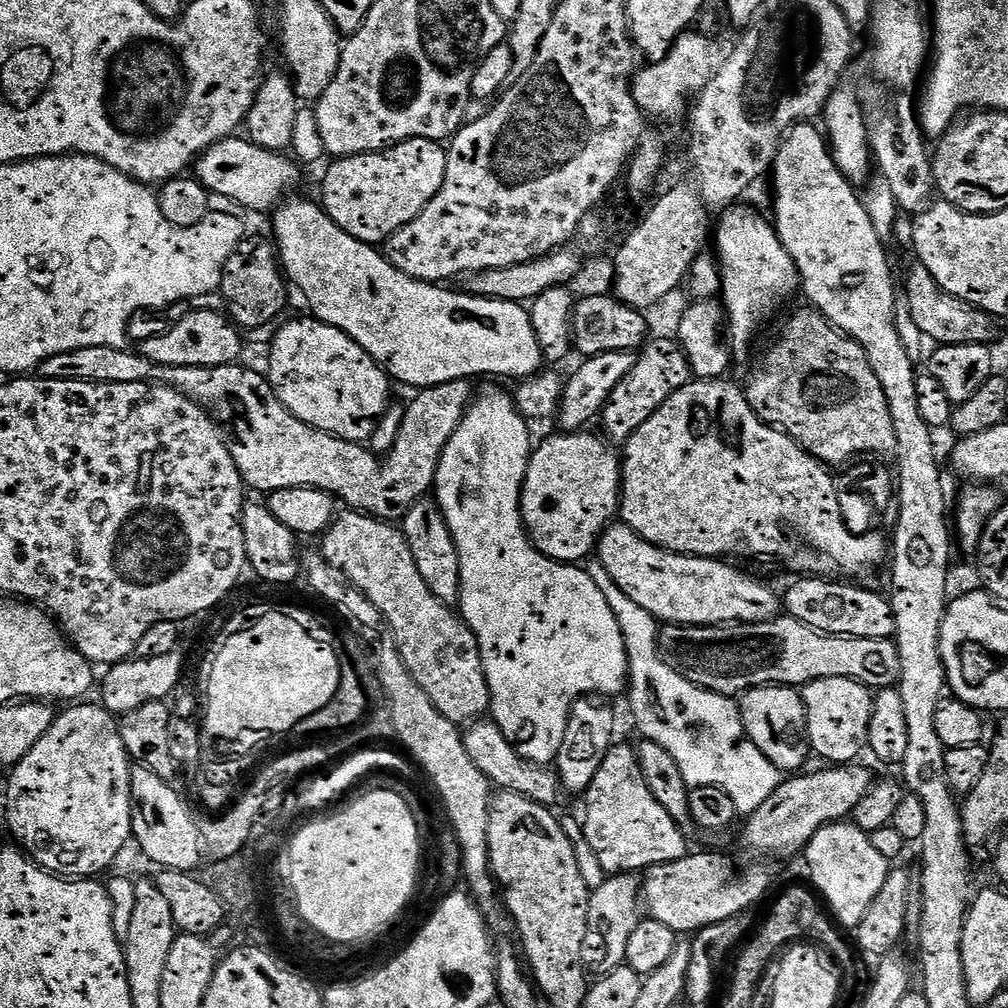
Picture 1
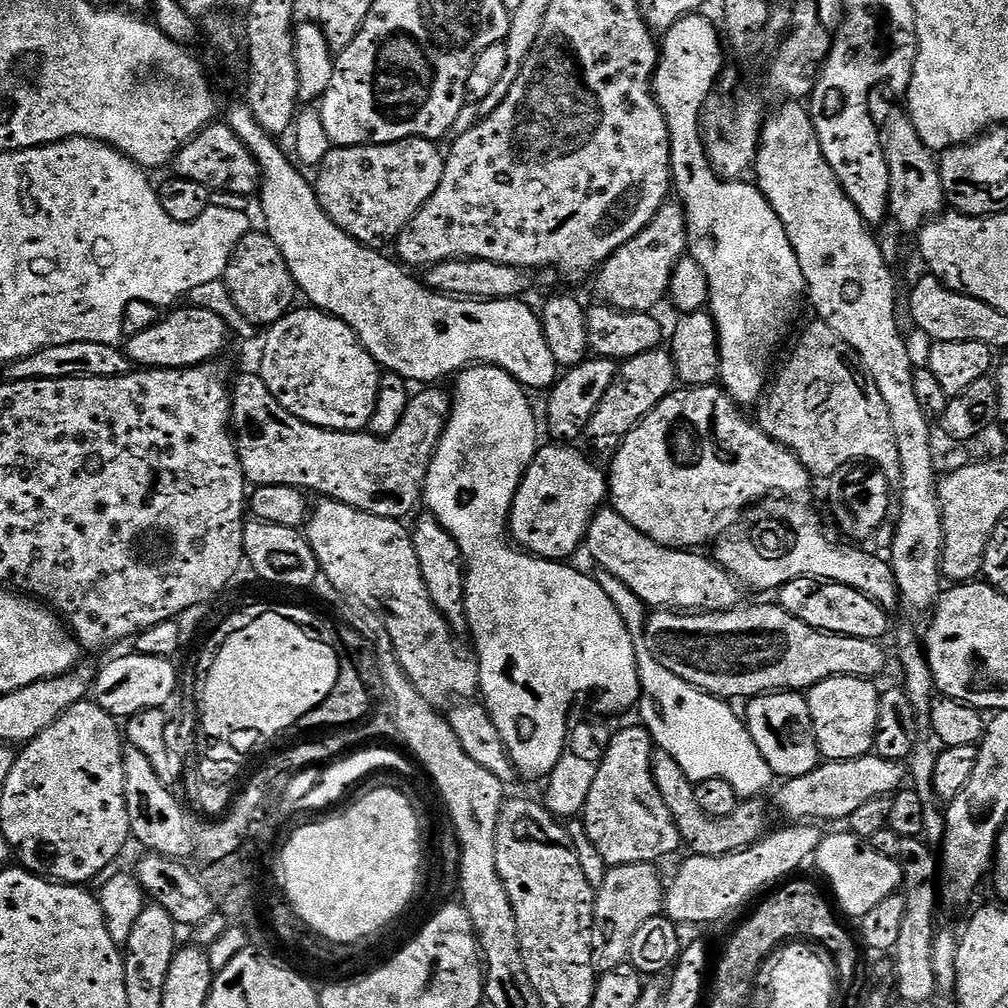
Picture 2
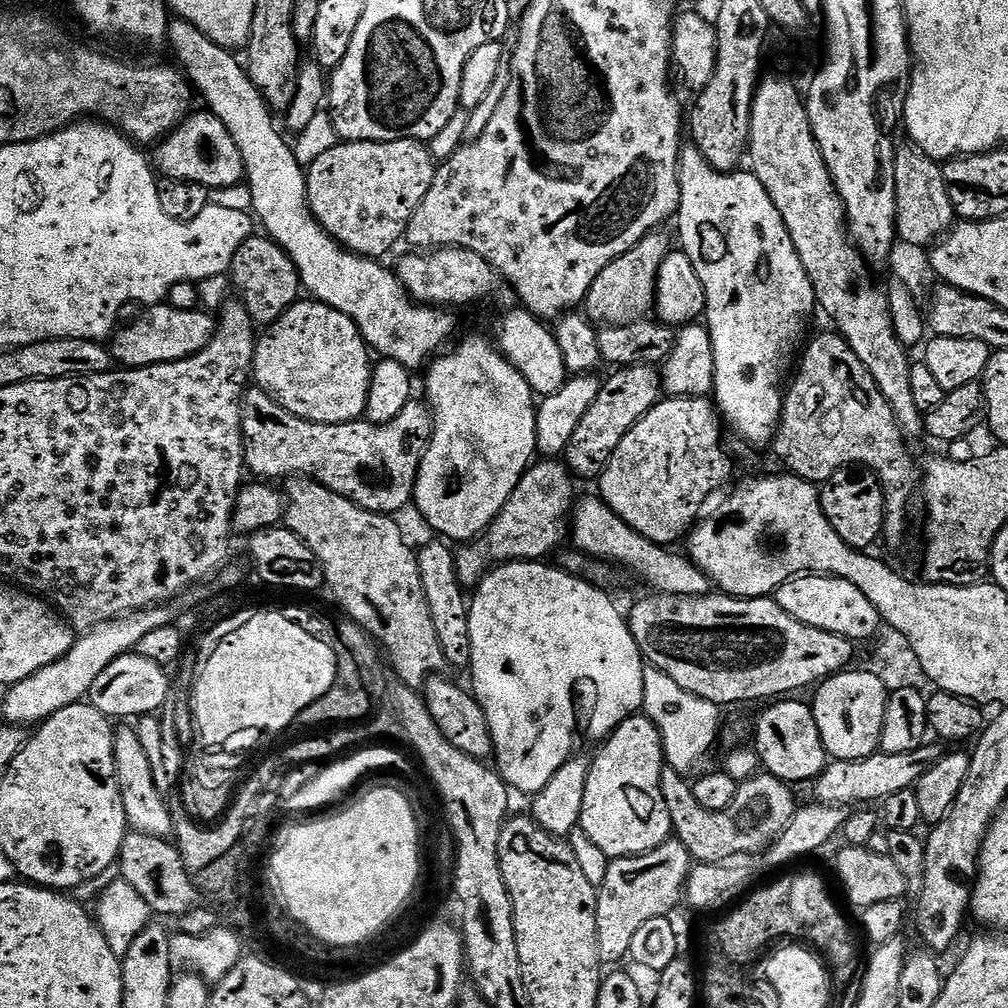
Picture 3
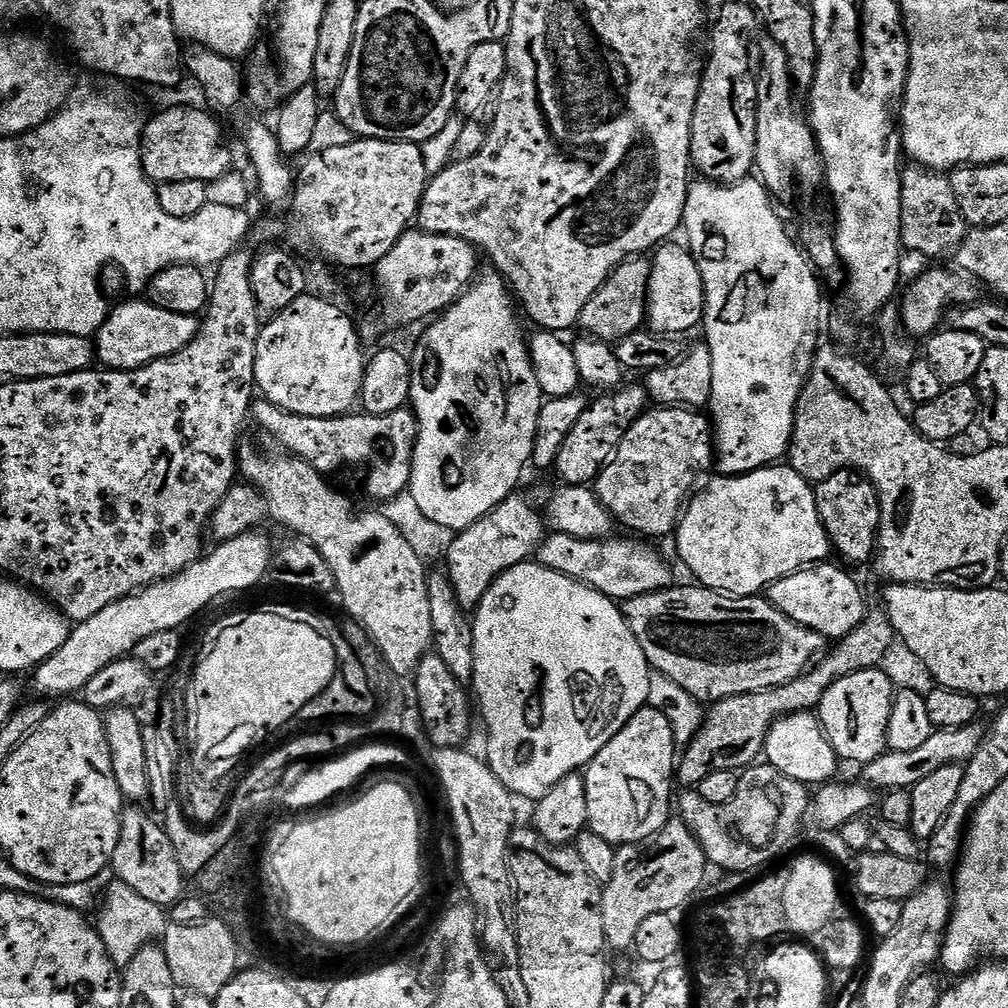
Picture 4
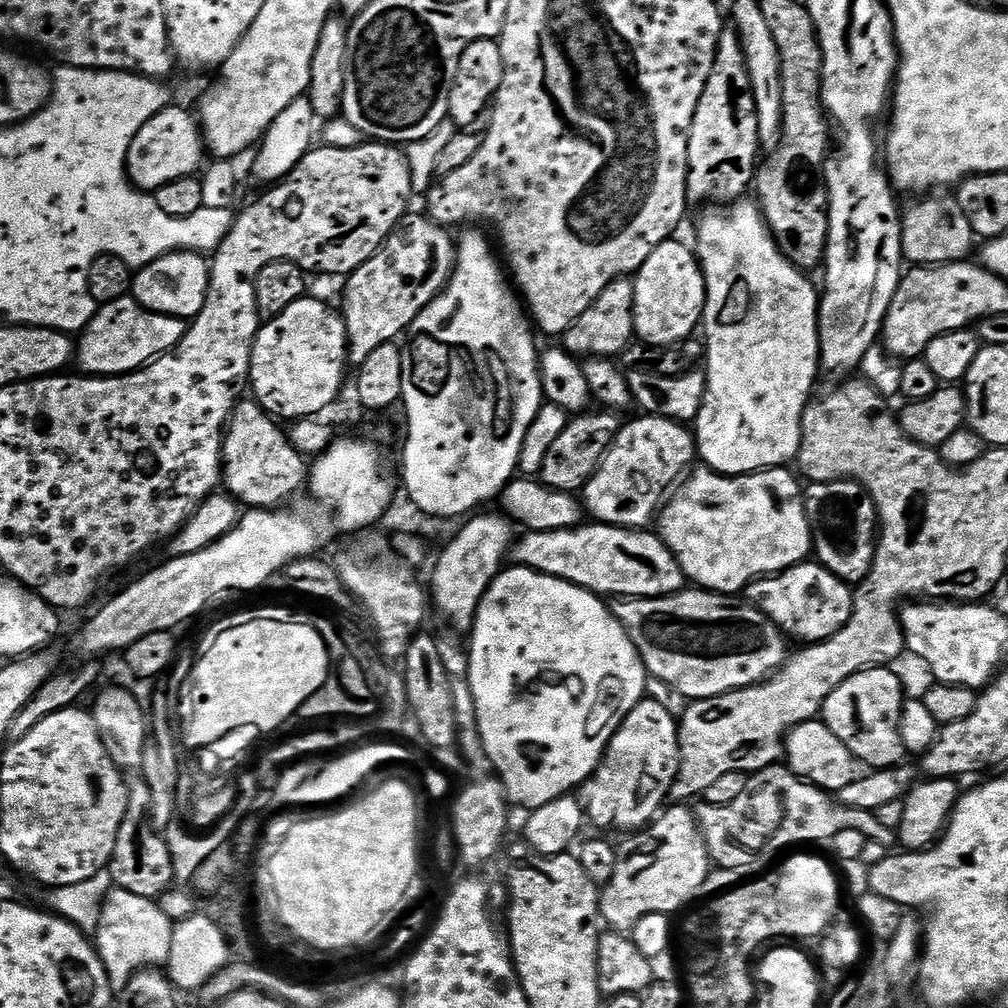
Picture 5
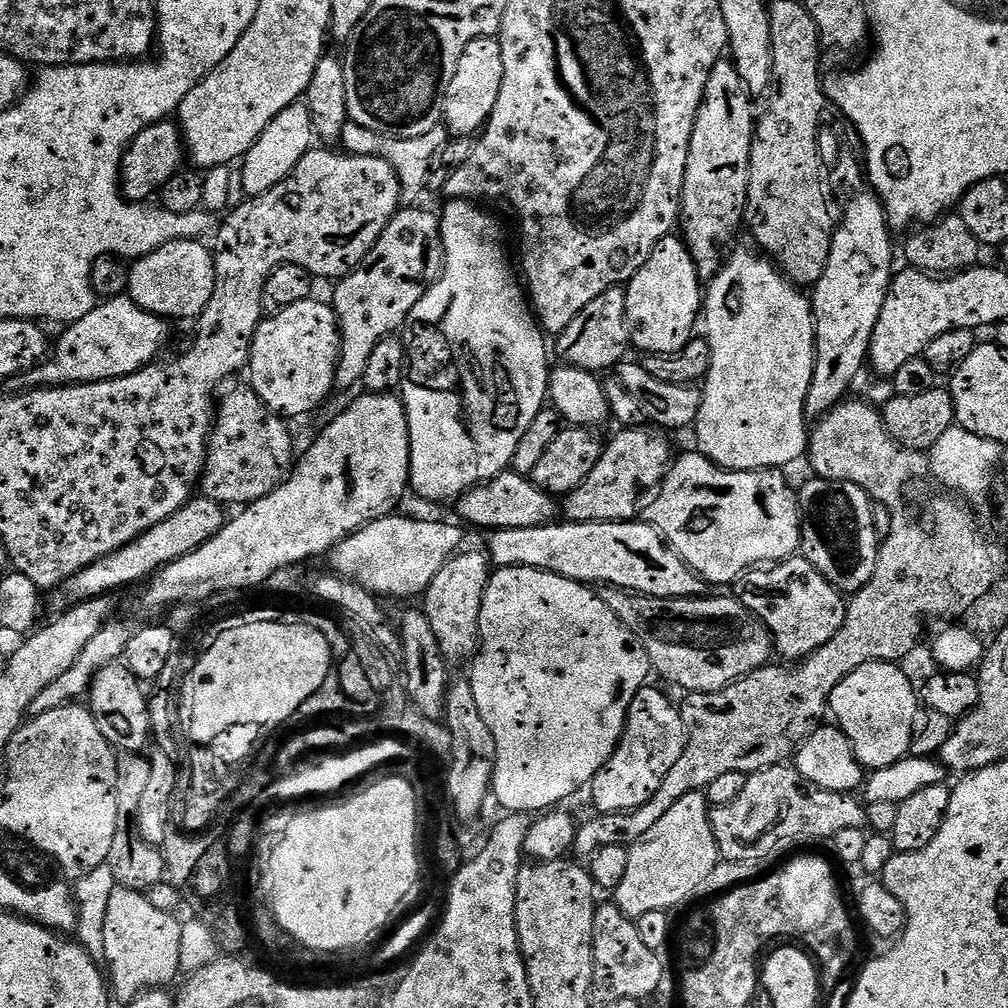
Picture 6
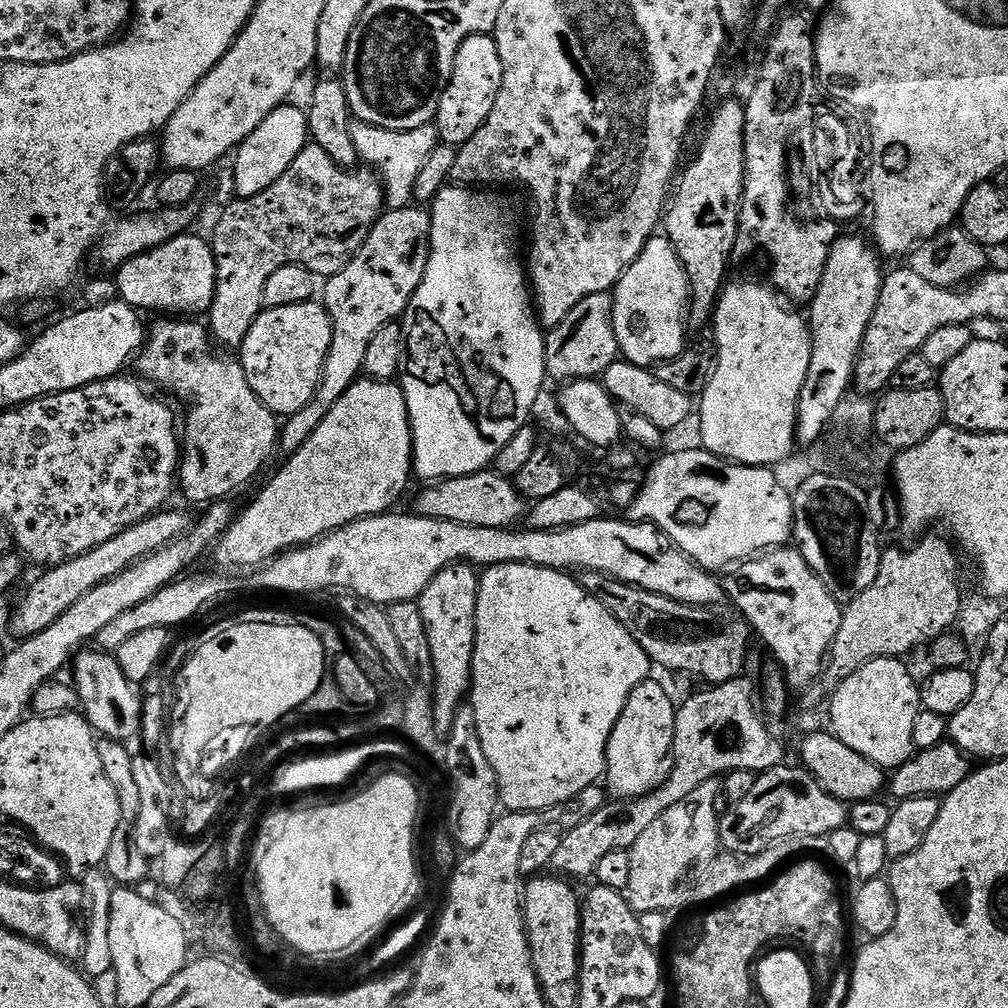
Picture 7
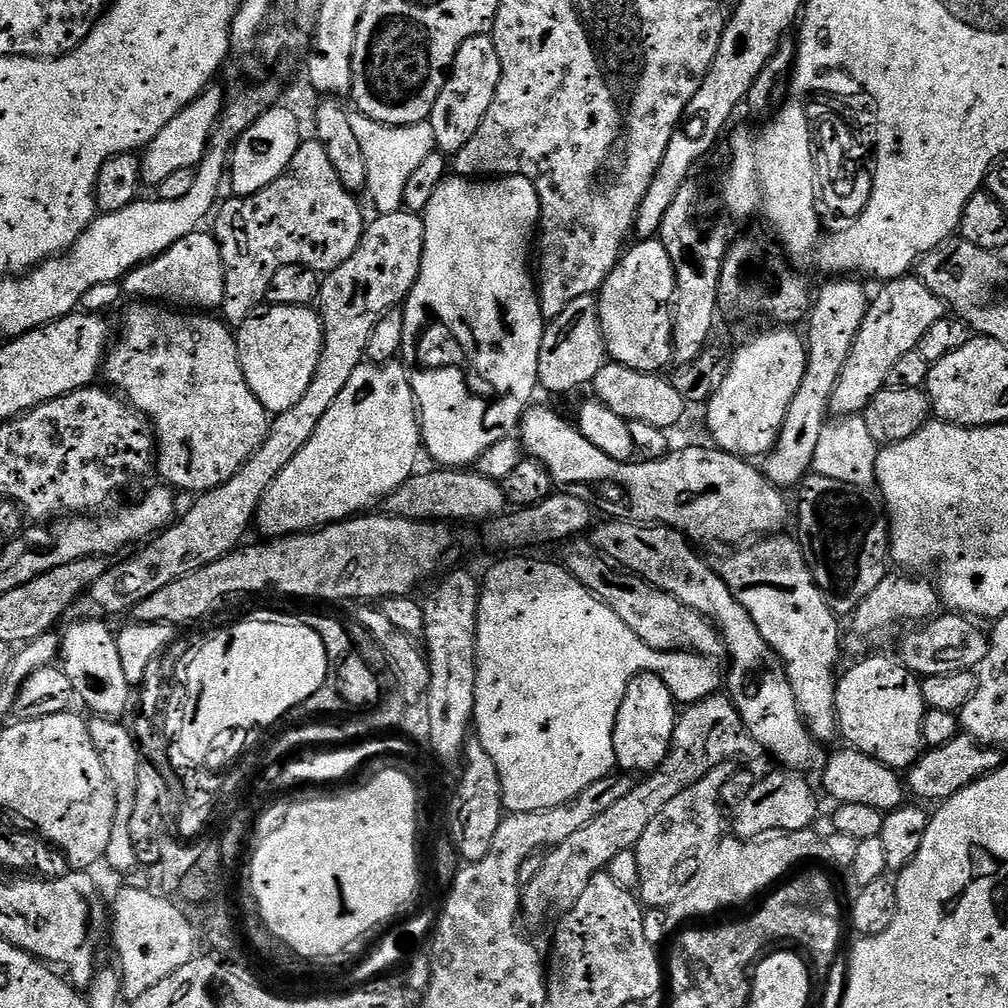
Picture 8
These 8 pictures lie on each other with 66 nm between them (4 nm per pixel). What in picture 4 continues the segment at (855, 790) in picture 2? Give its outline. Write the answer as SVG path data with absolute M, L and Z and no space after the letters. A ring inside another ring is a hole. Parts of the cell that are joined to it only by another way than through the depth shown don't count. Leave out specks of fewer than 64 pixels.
M983 723L967 724L961 728L942 728L933 730L930 738L926 738L923 746L918 750L909 752L889 752L877 758L874 762L863 765L863 783L876 790L891 790L894 788L906 788L911 790L915 784L922 782L929 774L935 774L943 767L951 764L965 765L974 758L981 740L986 735L986 728Z

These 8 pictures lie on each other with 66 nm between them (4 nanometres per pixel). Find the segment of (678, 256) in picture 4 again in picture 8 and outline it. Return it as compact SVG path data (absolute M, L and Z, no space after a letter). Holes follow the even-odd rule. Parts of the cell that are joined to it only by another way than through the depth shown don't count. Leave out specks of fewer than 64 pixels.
M641 239L634 244L621 255L616 269L599 290L602 334L604 344L608 347L608 356L615 363L630 366L630 370L660 374L674 360L672 325L676 275L670 254L666 254L666 246L661 240Z

